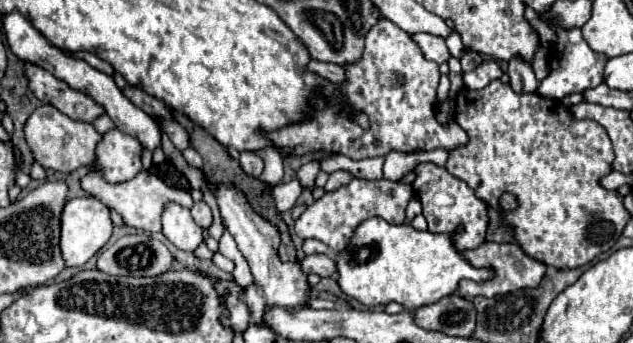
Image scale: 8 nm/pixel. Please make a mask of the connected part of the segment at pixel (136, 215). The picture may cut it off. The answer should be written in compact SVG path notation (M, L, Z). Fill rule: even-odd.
M89 171L83 179L81 179L81 187L93 195L95 199L99 199L101 203L105 203L107 207L115 209L121 217L123 217L123 223L129 225L129 227L135 227L135 229L141 229L141 231L149 231L149 233L159 233L161 231L161 213L165 209L165 203L179 203L181 207L191 207L193 205L193 199L187 191L183 189L175 189L175 187L169 187L165 185L157 175L149 173L149 171L141 171L139 175L135 175L131 181L125 181L125 183L107 183L99 171Z

